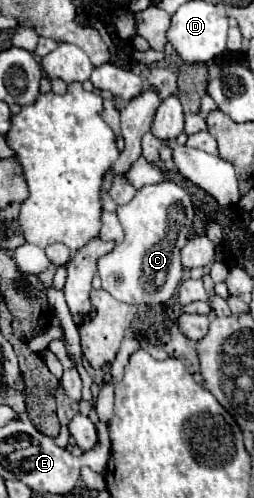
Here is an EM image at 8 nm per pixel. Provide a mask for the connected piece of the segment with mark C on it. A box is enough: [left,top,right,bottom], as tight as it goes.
[98,181,194,303]

